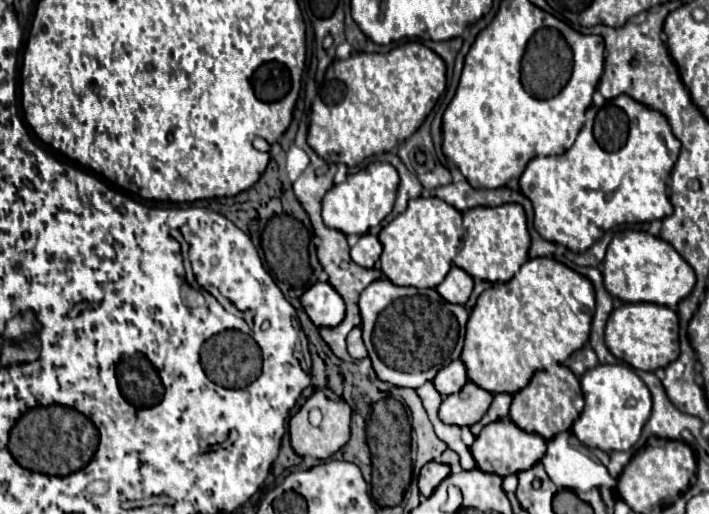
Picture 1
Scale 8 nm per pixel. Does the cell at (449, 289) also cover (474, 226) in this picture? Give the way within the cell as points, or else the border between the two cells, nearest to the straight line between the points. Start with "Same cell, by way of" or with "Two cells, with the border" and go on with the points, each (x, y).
Two cells, with the border (453, 264), (461, 267), (461, 269), (464, 269), (473, 277), (473, 291)

